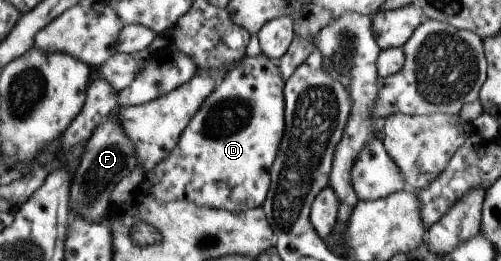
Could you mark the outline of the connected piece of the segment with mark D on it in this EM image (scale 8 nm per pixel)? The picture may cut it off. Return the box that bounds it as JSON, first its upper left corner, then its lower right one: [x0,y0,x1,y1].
[143,53,285,212]

